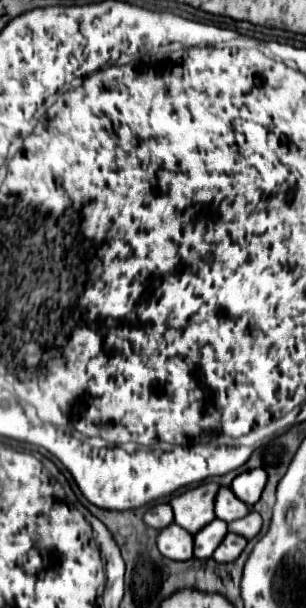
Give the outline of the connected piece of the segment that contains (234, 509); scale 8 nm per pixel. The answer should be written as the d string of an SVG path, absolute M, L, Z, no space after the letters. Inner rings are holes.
M222 486L216 494L214 512L216 512L216 518L220 518L224 522L232 522L232 520L246 516L250 512L250 508L246 504L242 504L242 500L238 500L230 488Z

